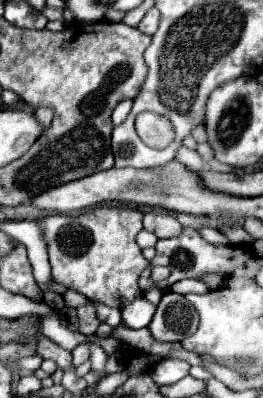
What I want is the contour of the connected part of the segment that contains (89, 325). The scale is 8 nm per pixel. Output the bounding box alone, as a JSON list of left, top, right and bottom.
[76,303,100,337]

